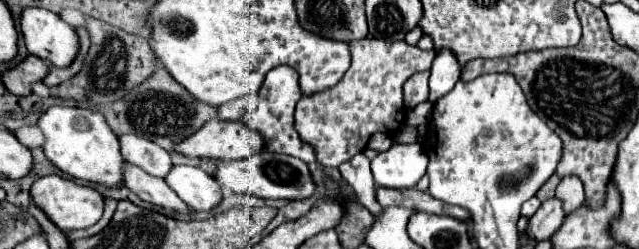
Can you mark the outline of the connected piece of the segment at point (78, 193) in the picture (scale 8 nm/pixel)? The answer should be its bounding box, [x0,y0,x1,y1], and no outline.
[31,175,103,231]

